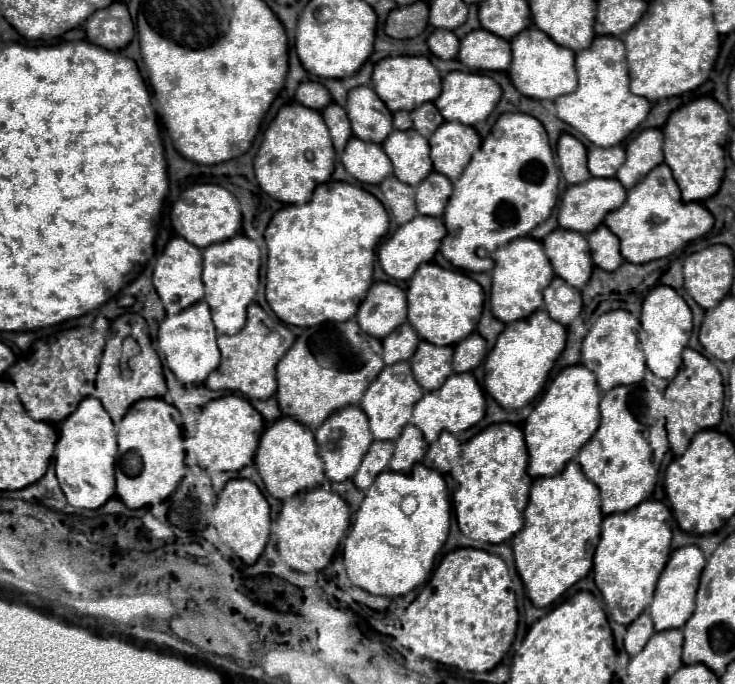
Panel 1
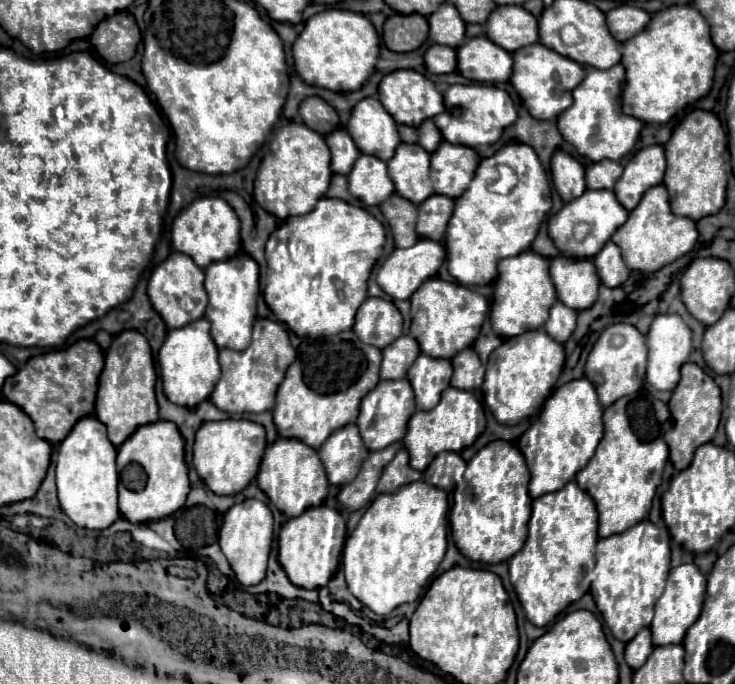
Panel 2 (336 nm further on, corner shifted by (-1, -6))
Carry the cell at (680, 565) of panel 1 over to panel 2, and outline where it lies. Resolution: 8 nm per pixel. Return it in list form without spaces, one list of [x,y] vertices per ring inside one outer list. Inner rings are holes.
[[[679,565],[669,571],[667,585],[659,601],[655,603],[655,619],[651,623],[651,635],[653,643],[659,645],[675,645],[681,643],[687,629],[697,621],[703,599],[705,599],[705,587],[707,587],[707,577],[699,571],[697,565]]]

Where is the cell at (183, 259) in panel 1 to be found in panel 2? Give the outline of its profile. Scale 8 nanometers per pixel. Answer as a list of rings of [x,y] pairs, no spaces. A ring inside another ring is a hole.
[[[173,251],[151,275],[149,285],[147,285],[147,295],[151,299],[151,305],[155,311],[163,317],[169,329],[175,327],[185,327],[187,323],[193,323],[195,319],[201,319],[205,315],[207,307],[207,293],[203,287],[205,273],[201,267],[193,263],[189,255]]]

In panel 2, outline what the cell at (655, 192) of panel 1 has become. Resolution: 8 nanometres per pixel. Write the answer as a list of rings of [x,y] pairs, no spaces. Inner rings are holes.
[[[657,185],[657,187],[651,187],[643,195],[643,199],[635,207],[635,211],[629,213],[627,223],[623,223],[623,227],[619,227],[619,231],[615,231],[611,241],[623,251],[623,259],[625,259],[627,267],[631,267],[635,271],[653,273],[653,271],[659,271],[661,267],[673,263],[675,259],[683,257],[685,253],[689,253],[695,247],[697,237],[699,237],[699,233],[697,233],[695,221],[673,215],[671,207],[669,207],[669,199],[667,199],[667,189],[663,185]]]

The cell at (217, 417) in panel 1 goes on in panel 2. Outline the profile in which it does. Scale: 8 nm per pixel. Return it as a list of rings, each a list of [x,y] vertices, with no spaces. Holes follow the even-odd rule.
[[[225,419],[203,423],[195,435],[193,465],[199,477],[215,495],[235,495],[243,491],[259,471],[259,463],[265,453],[265,429],[245,419]]]

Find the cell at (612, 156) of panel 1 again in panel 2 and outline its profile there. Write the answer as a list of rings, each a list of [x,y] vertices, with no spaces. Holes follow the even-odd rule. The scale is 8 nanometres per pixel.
[[[603,159],[599,163],[591,163],[585,171],[587,177],[587,189],[607,189],[611,191],[615,185],[615,179],[623,173],[623,167],[615,161]]]

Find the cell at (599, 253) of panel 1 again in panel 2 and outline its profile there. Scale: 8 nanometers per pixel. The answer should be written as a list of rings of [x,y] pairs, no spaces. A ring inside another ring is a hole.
[[[609,241],[601,251],[599,255],[595,255],[593,259],[597,271],[599,271],[599,279],[605,287],[619,287],[627,281],[629,277],[629,267],[623,263],[623,257],[621,257],[621,251],[619,247]]]

